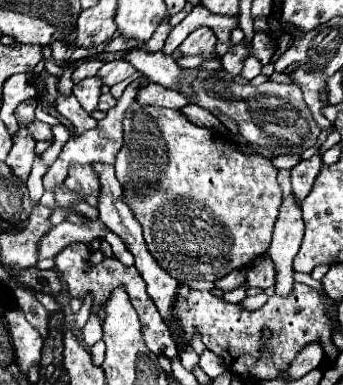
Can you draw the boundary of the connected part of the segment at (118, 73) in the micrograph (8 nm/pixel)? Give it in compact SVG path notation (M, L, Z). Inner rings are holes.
M123 60L105 62L103 68L99 70L99 76L101 76L101 80L103 80L105 86L113 86L117 82L123 82L123 80L127 80L133 74L135 74L133 66L127 64L127 62L123 62Z

